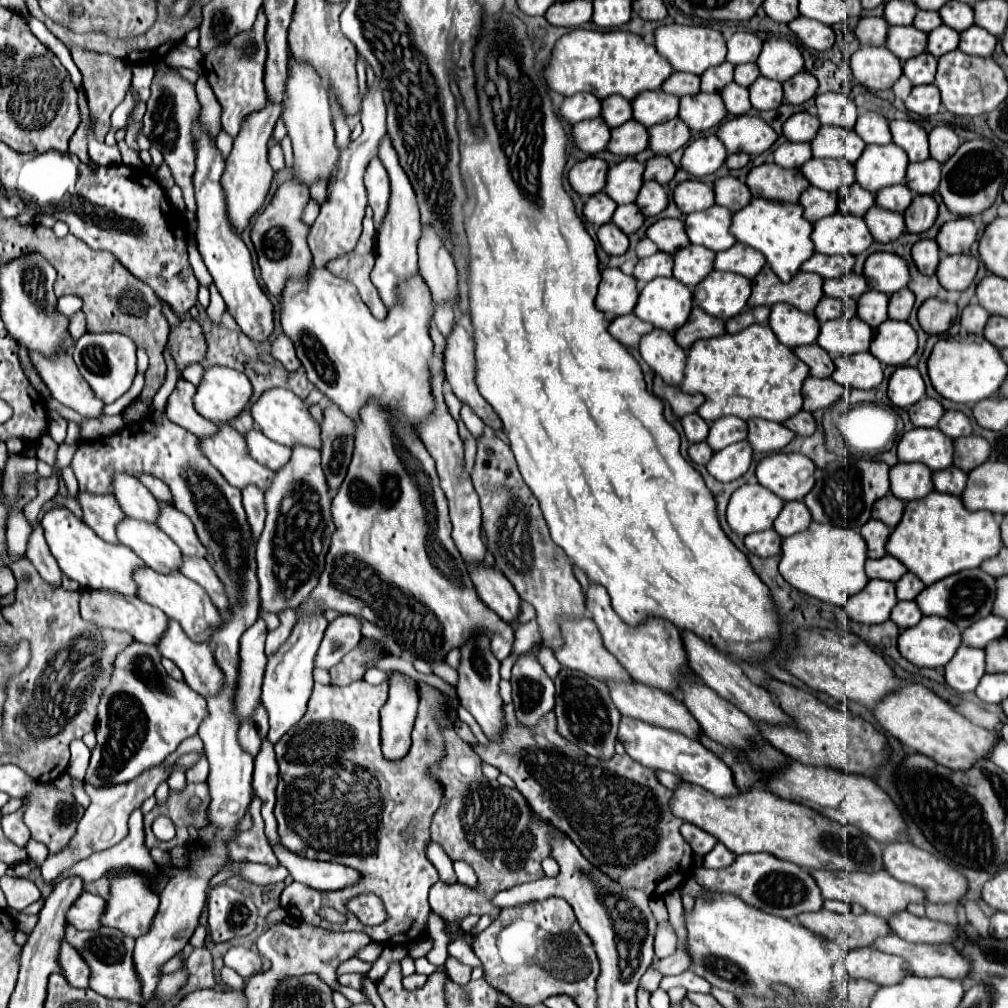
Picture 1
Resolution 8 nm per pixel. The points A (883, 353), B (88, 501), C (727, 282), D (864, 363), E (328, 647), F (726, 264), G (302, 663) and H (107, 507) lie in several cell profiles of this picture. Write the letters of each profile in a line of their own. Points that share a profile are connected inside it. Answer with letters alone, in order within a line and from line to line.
A
B H
C
D
E
F
G

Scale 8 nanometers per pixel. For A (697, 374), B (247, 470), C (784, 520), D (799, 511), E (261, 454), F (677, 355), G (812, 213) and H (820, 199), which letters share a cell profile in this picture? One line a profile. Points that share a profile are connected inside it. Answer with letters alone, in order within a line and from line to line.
A
B
C D
E
F
G H

